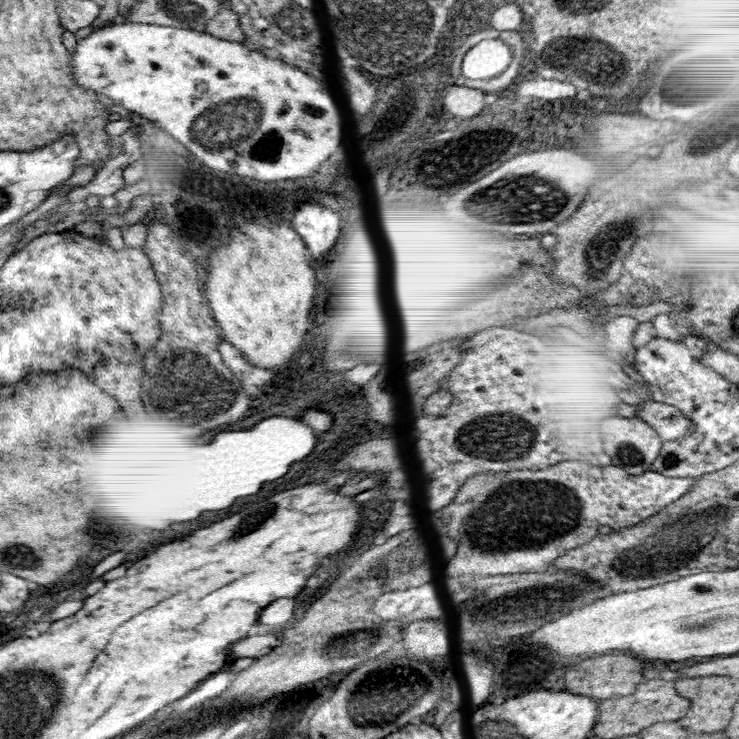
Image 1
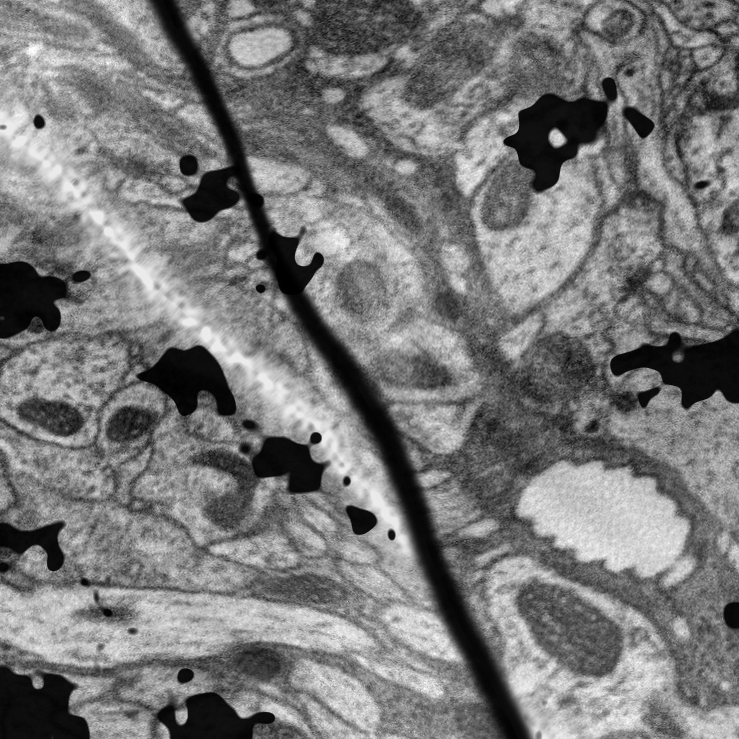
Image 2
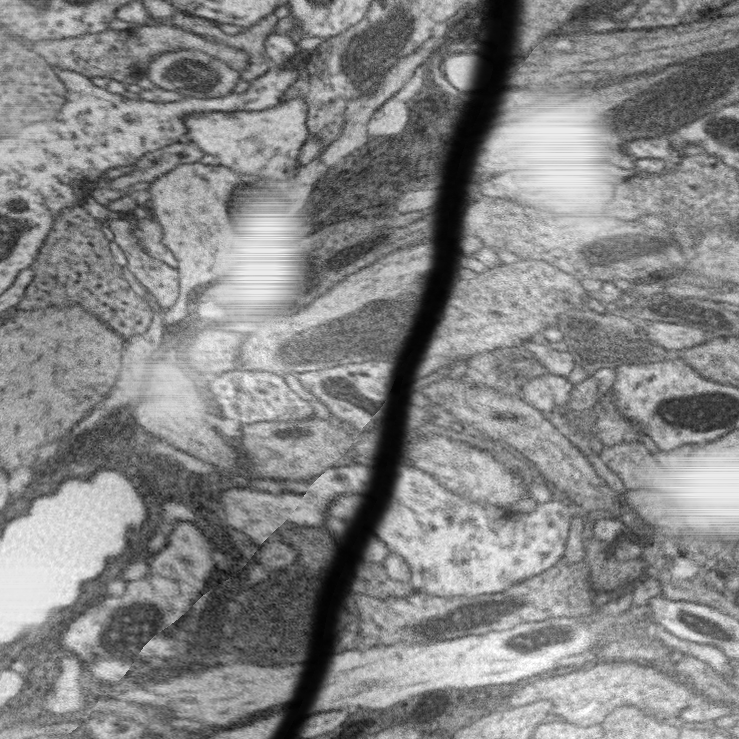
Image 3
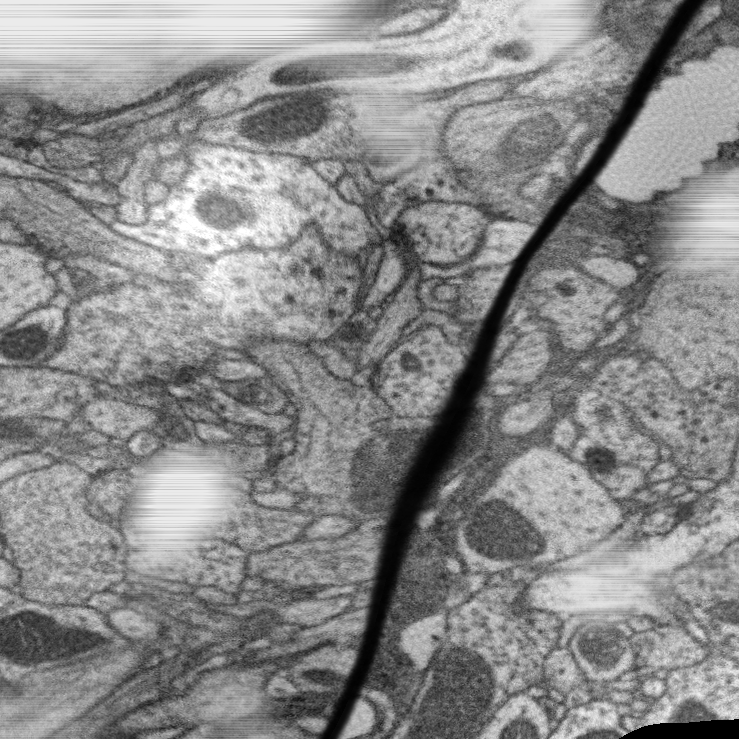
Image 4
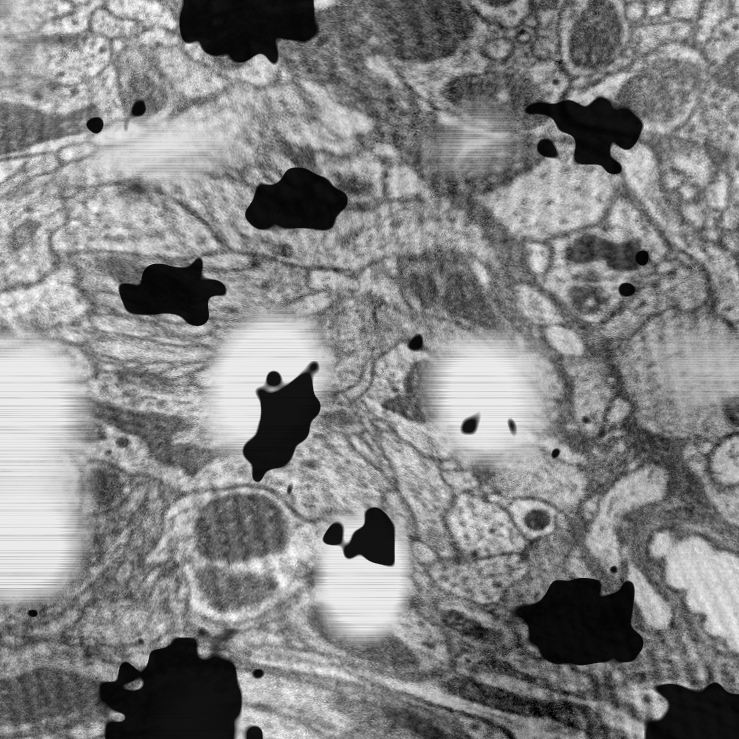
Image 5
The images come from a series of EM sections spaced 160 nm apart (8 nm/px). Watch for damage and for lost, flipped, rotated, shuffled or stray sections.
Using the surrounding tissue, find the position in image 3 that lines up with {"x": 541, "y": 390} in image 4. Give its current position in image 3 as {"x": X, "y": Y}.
{"x": 183, "y": 317}

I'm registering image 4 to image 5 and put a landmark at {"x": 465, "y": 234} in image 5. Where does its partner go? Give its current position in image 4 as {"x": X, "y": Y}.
{"x": 482, "y": 473}

